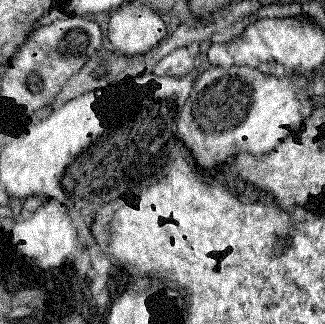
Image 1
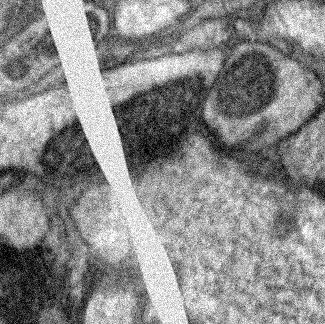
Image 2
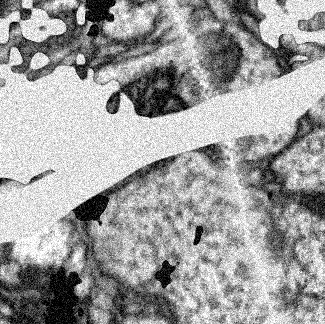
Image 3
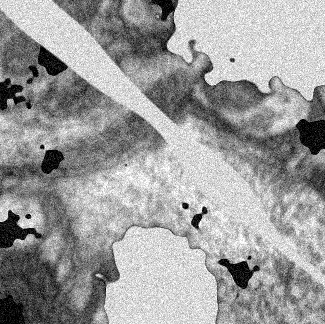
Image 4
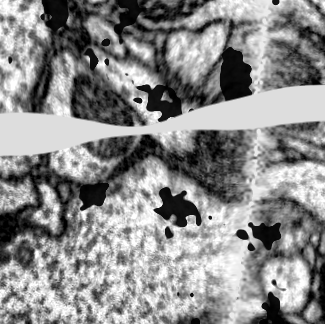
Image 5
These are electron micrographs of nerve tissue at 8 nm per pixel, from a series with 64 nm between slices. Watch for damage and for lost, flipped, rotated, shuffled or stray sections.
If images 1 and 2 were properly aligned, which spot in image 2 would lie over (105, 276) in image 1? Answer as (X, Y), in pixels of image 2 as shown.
(83, 267)

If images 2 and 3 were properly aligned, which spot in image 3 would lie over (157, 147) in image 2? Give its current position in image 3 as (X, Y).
(150, 170)

